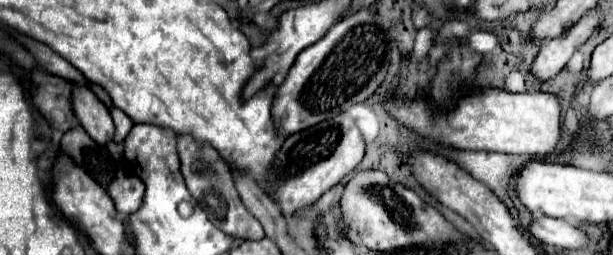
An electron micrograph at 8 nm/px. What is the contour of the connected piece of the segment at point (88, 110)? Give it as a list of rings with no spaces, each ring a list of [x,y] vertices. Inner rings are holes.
[[[74,85],[72,105],[74,105],[74,113],[80,121],[80,125],[86,129],[86,133],[98,145],[108,145],[114,137],[114,121],[110,117],[110,111],[104,107],[104,103],[88,87]]]

